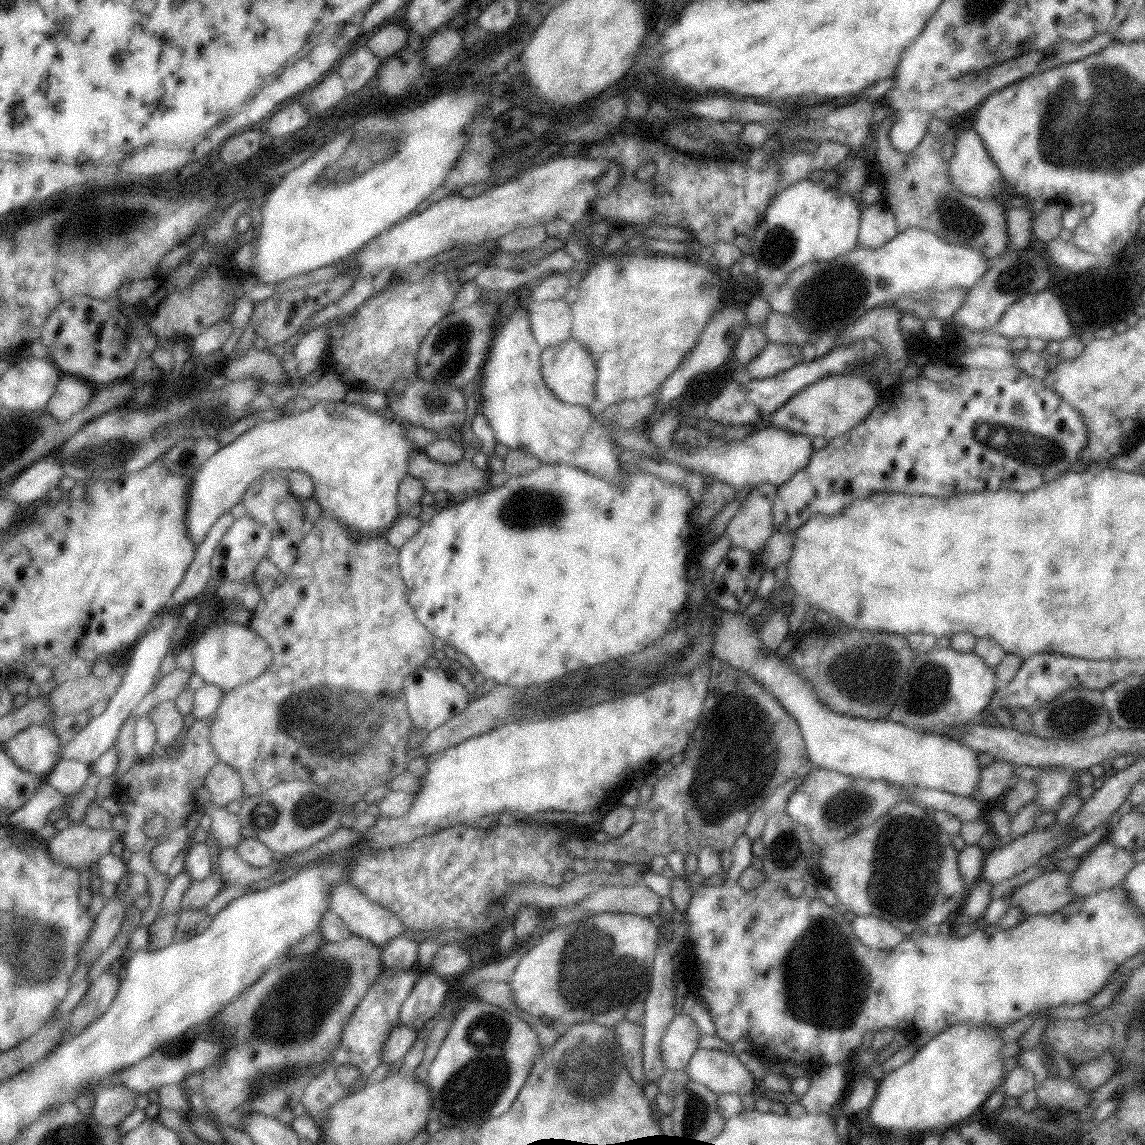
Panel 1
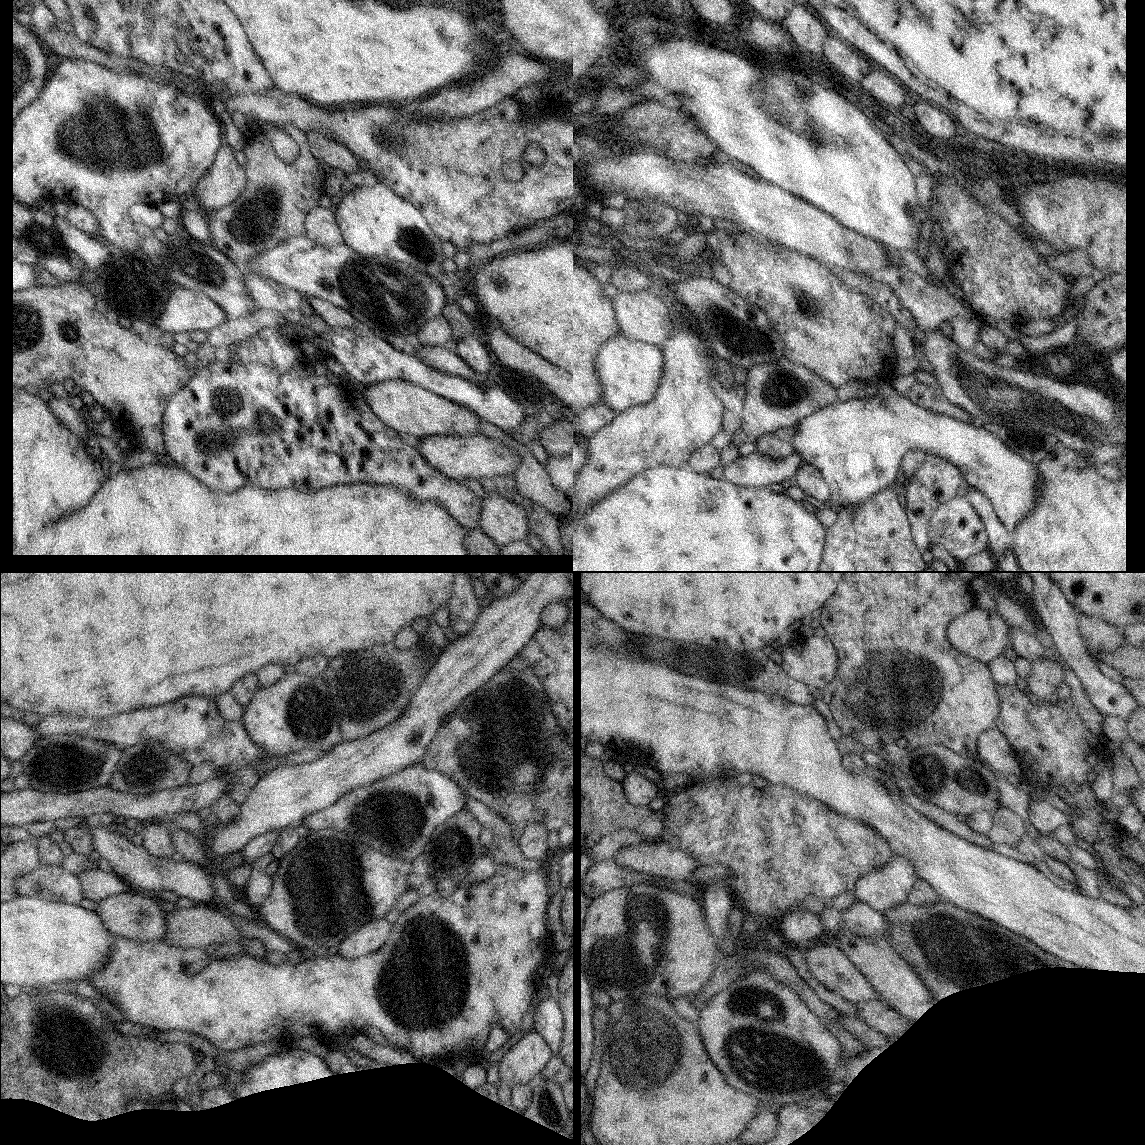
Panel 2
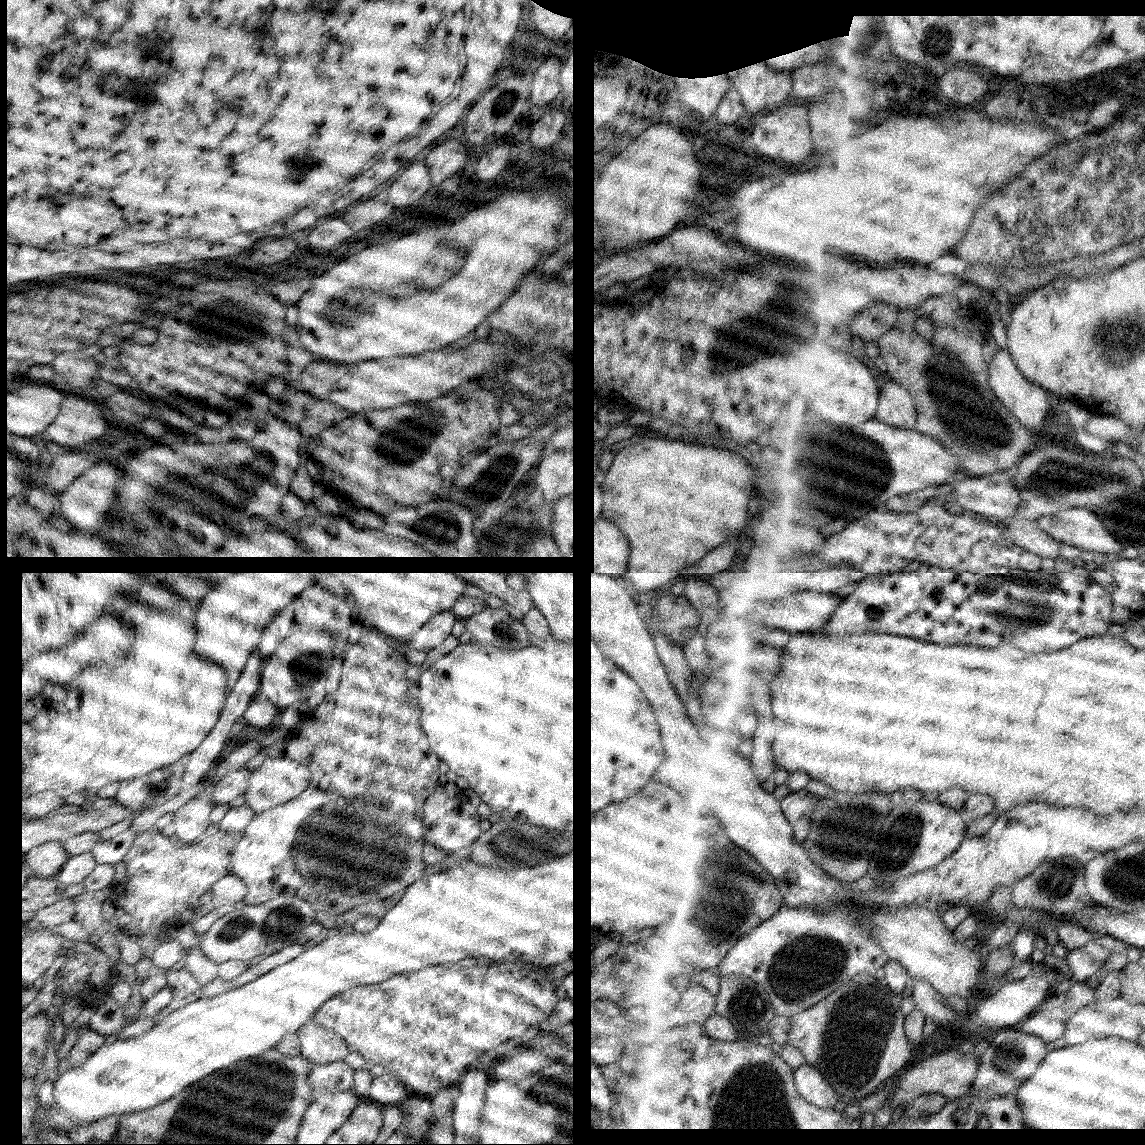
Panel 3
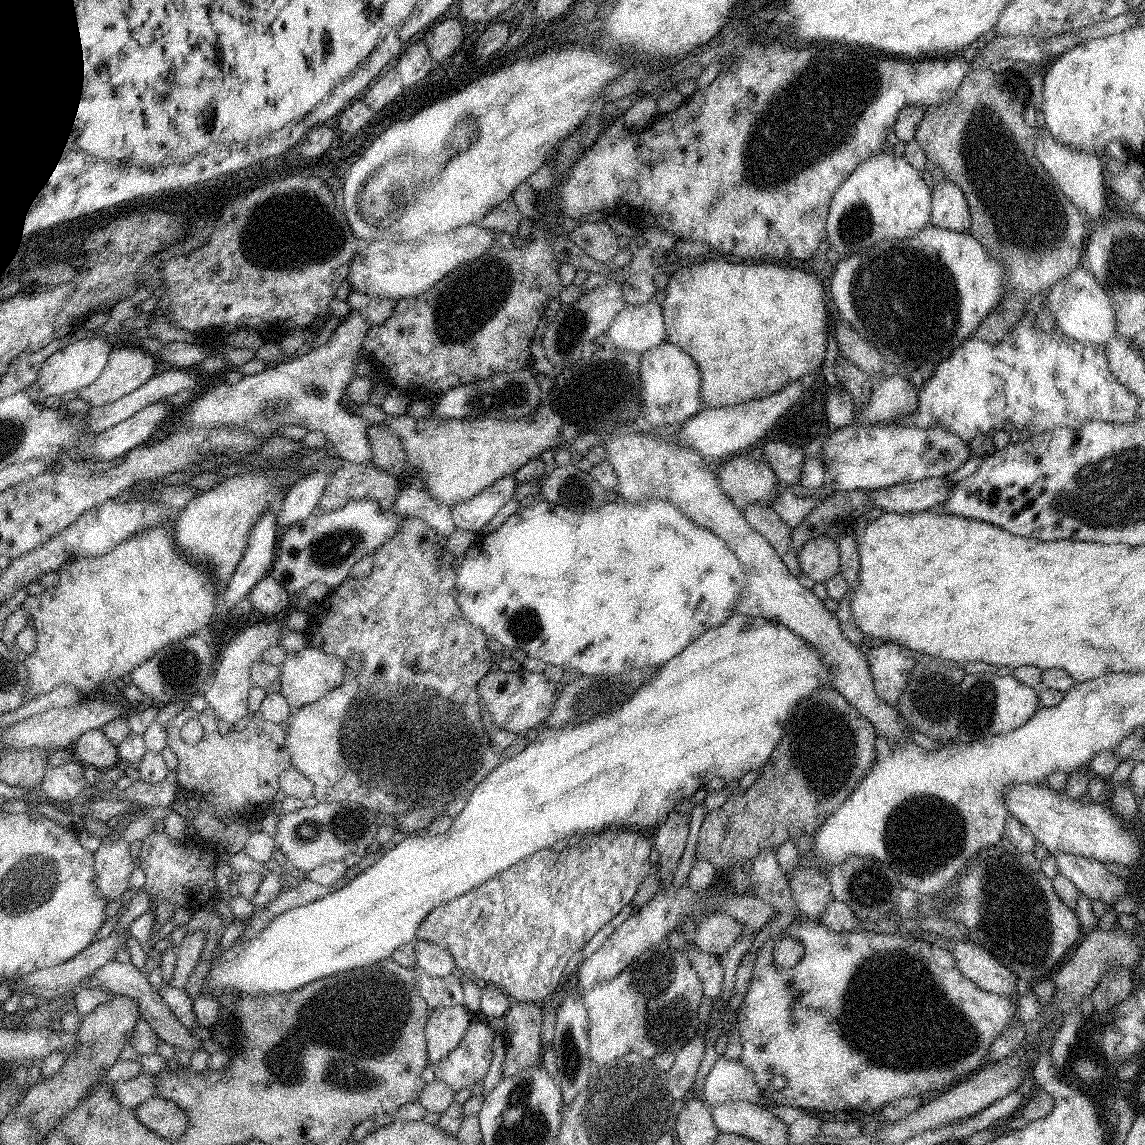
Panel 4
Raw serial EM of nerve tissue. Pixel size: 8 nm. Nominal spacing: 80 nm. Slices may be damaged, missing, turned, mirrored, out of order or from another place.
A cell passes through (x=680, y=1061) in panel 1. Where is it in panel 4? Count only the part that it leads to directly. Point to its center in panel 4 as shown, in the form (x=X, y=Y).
(x=729, y=1082)

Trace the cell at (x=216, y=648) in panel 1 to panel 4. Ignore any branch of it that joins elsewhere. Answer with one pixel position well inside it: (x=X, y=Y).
(x=306, y=677)

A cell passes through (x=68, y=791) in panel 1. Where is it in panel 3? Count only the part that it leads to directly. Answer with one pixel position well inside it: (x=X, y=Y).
(x=79, y=868)

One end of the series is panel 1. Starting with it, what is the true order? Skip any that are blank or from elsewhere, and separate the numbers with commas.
1, 2, 3, 4

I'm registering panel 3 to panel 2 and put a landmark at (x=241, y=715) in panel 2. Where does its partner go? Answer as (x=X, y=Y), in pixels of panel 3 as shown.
(x=970, y=832)

